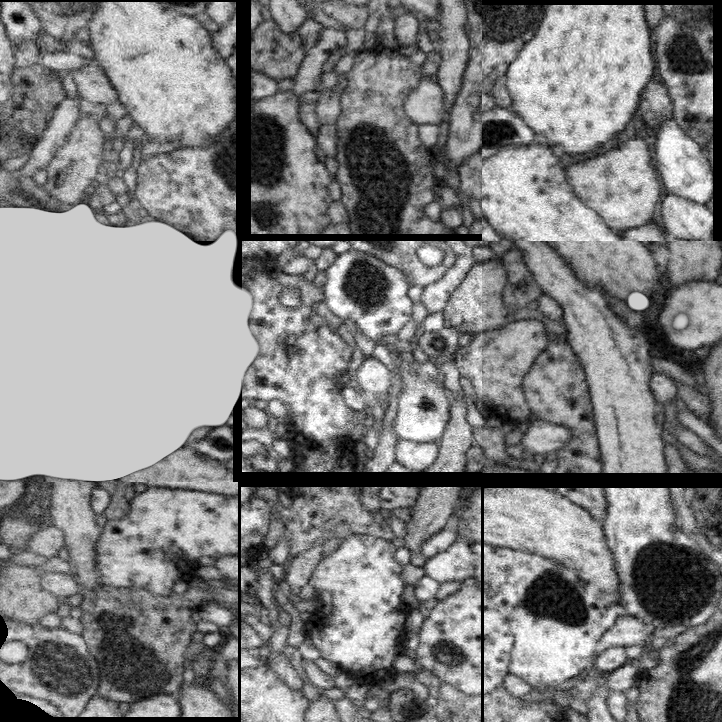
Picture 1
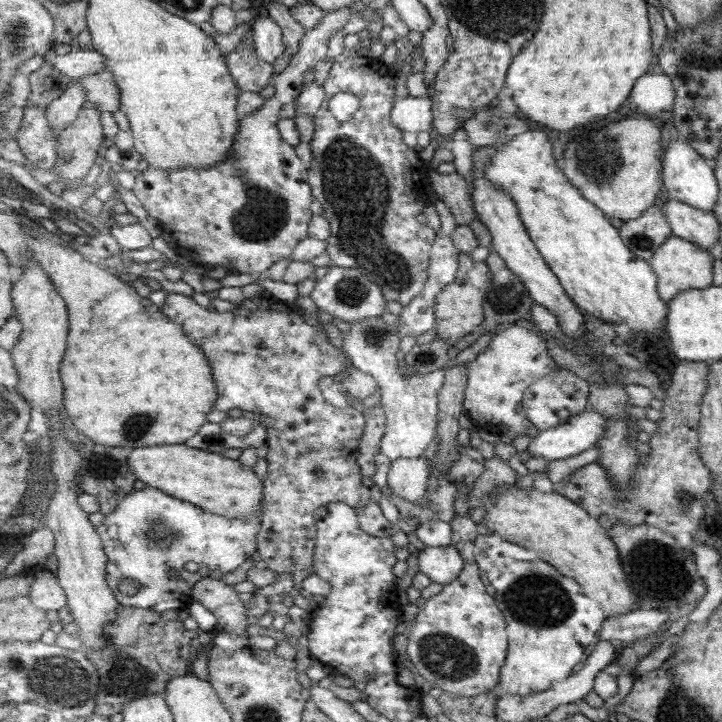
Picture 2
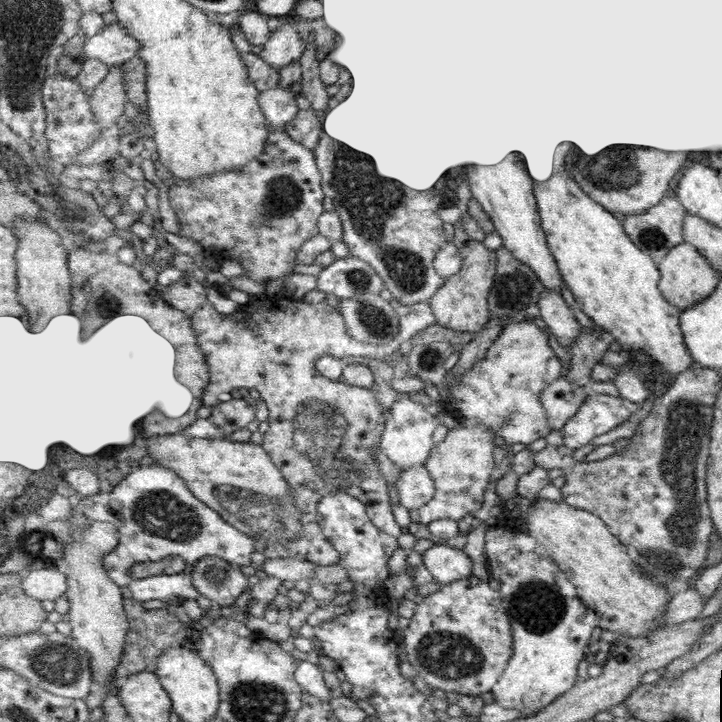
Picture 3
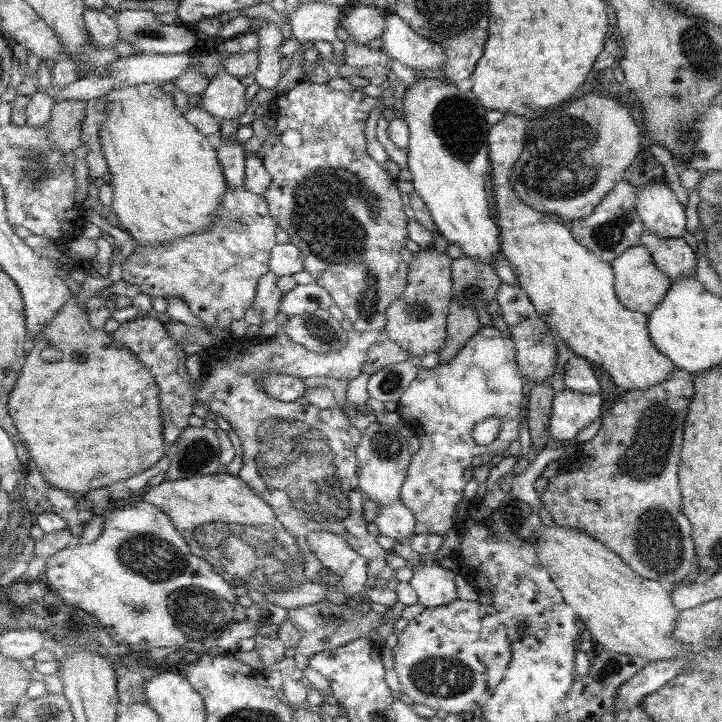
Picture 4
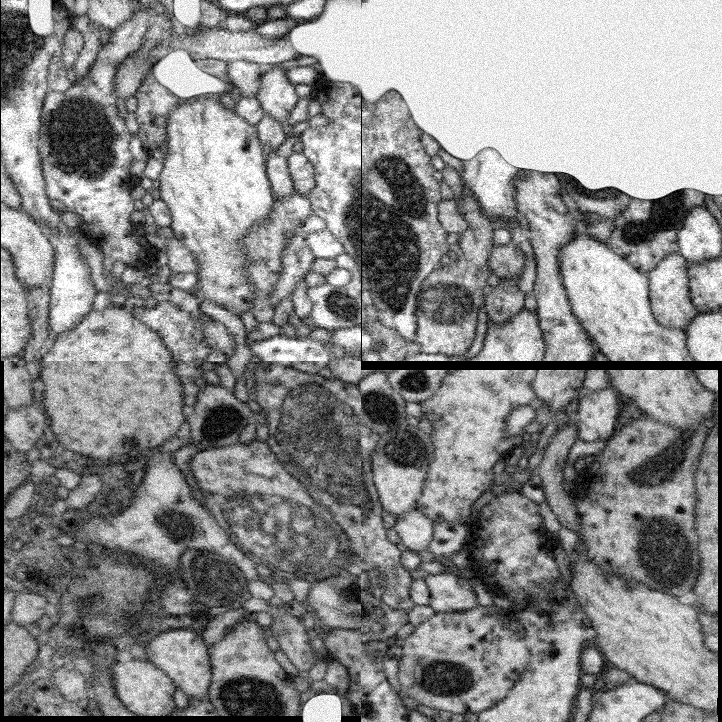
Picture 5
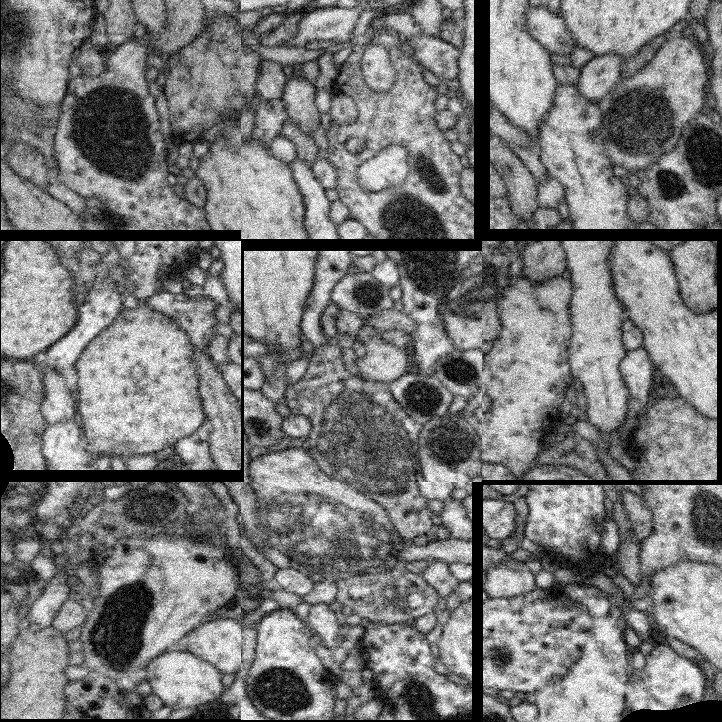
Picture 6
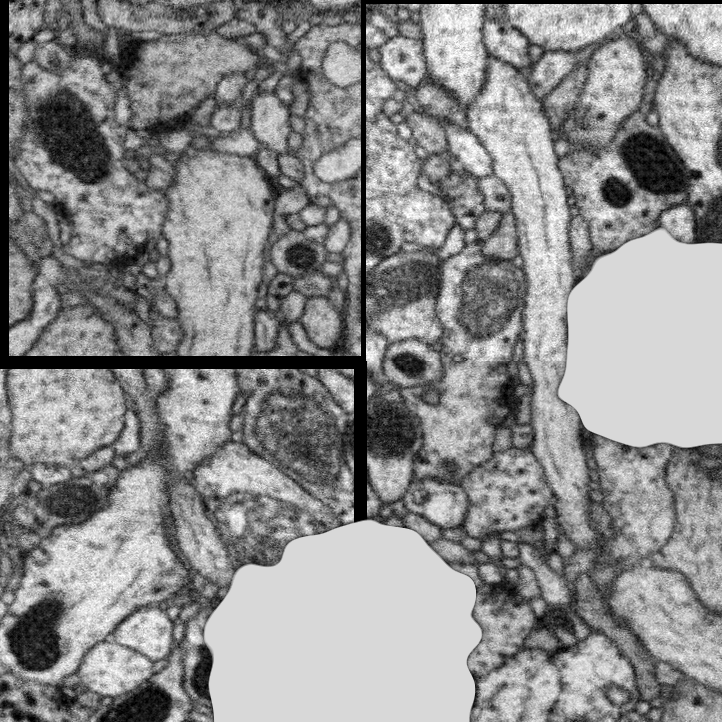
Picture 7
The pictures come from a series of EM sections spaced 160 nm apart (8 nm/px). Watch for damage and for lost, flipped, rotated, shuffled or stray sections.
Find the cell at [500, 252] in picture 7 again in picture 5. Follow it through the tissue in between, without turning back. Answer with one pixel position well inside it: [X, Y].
[508, 299]

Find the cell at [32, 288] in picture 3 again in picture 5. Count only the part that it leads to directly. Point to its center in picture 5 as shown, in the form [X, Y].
[26, 239]

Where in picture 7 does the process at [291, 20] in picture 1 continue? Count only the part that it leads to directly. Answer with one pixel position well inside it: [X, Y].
[272, 124]

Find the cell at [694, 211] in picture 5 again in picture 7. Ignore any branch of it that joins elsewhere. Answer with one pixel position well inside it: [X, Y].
[678, 228]

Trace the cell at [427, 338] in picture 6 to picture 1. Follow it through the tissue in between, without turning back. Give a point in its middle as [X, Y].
[386, 175]

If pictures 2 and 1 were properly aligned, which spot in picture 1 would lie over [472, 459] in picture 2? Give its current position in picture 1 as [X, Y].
[482, 451]

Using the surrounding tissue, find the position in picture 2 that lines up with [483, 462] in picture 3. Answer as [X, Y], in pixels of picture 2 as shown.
[479, 467]

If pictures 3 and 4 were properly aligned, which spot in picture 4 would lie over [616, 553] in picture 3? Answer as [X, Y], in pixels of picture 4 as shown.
[597, 555]

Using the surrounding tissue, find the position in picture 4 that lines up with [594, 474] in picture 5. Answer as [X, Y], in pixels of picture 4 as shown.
[575, 466]

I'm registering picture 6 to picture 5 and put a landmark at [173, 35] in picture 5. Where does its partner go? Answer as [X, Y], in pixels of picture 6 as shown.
[198, 18]

